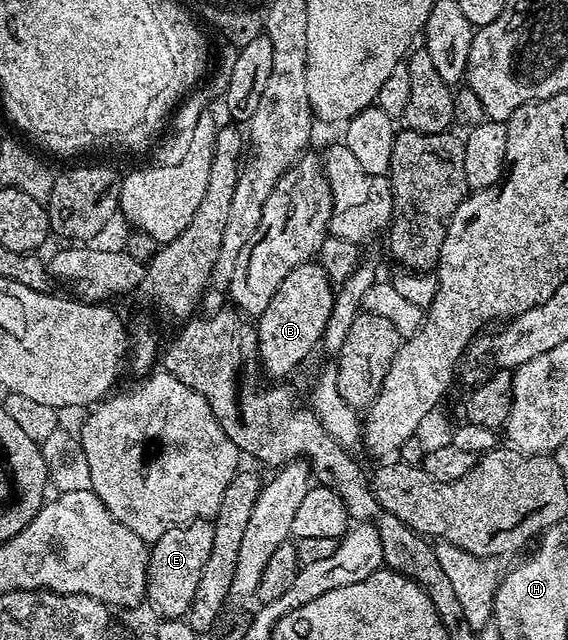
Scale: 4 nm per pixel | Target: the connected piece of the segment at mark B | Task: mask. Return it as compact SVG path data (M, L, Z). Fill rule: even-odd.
M319 261L303 262L298 268L294 268L294 272L290 272L290 276L286 276L286 280L282 280L282 284L278 288L278 292L274 296L274 300L270 300L270 304L266 308L264 314L259 315L258 329L260 331L260 344L262 347L262 366L266 371L267 377L272 380L284 380L296 370L299 362L304 362L312 354L315 346L321 345L324 330L327 328L327 322L331 318L331 312L336 303L337 295L334 293L333 279L327 270L320 265Z

